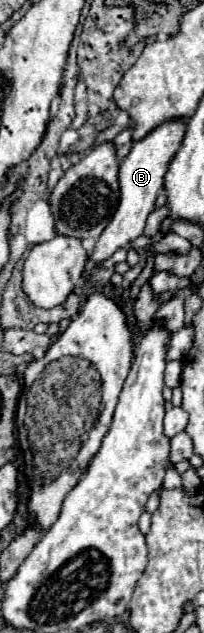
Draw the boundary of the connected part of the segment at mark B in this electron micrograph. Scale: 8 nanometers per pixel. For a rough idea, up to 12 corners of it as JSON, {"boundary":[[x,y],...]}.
{"boundary":[[185,118],[135,142],[119,166],[119,206],[91,260],[143,234]]}

